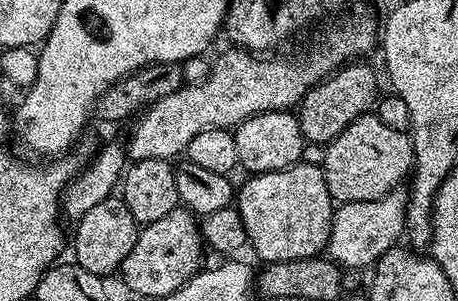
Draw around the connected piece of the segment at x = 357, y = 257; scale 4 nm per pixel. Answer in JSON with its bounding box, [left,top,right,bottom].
[328,187,409,269]

